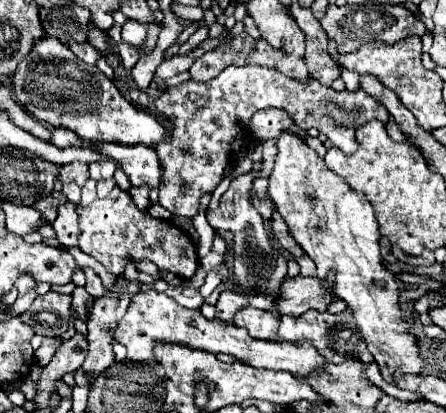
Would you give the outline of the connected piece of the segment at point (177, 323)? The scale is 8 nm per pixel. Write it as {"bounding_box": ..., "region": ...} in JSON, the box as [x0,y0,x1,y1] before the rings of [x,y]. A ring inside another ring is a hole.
{"bounding_box":[112,290,324,378],"region":[[[156,290],[148,292],[138,292],[132,298],[132,304],[124,318],[116,324],[112,332],[112,338],[126,346],[128,350],[128,360],[134,362],[154,362],[154,342],[174,342],[174,344],[184,344],[190,348],[202,348],[208,352],[224,352],[230,354],[250,366],[262,366],[262,368],[280,368],[288,370],[290,374],[302,378],[302,374],[310,374],[310,370],[316,370],[322,366],[324,358],[312,348],[306,346],[306,342],[258,342],[246,334],[246,330],[228,324],[220,318],[206,320],[200,310],[188,310],[174,302],[170,296],[160,294]]]}

